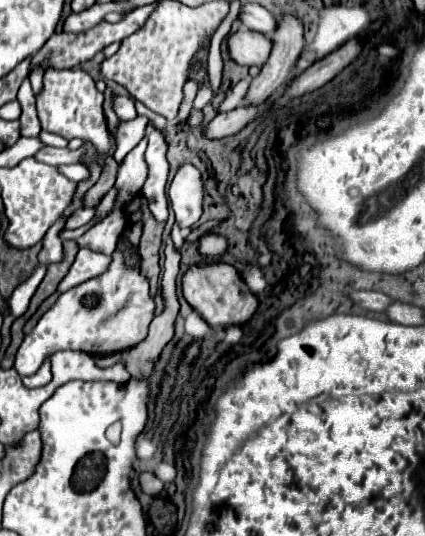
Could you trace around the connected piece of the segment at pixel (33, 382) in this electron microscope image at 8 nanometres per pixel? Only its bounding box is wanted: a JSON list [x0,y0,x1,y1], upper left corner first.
[22,358,52,388]

